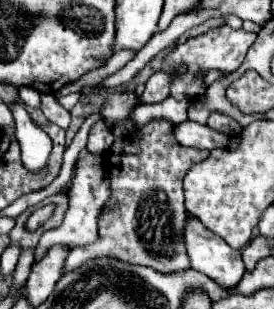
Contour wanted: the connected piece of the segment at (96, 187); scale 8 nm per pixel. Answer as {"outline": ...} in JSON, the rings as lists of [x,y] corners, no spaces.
{"outline":[[[90,152],[80,154],[68,196],[70,196],[70,202],[68,202],[68,210],[64,214],[62,224],[40,236],[40,242],[34,250],[34,262],[40,262],[44,258],[44,252],[56,242],[70,244],[70,246],[86,246],[86,244],[92,244],[94,240],[98,240],[96,218],[100,214],[100,208],[104,206],[104,202],[110,196],[110,180],[106,180],[106,172],[102,168],[102,158],[100,156],[94,156]]]}

